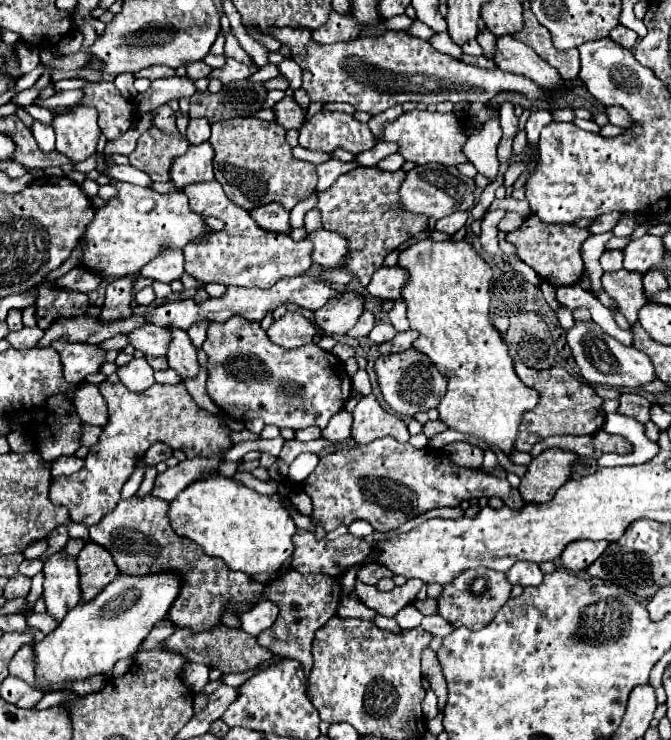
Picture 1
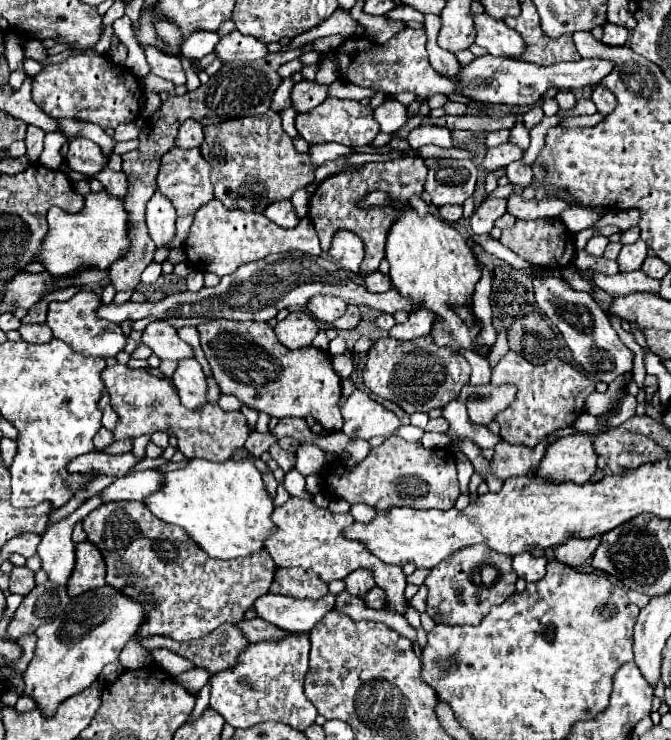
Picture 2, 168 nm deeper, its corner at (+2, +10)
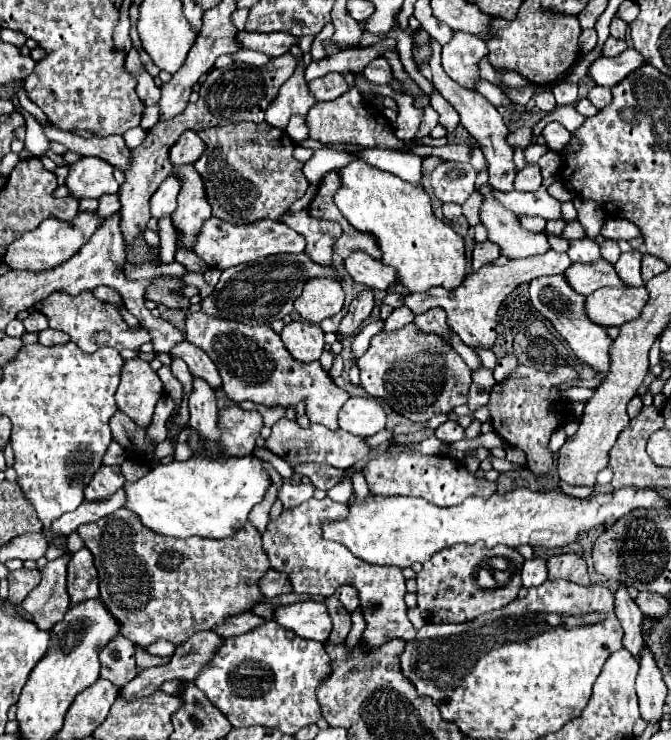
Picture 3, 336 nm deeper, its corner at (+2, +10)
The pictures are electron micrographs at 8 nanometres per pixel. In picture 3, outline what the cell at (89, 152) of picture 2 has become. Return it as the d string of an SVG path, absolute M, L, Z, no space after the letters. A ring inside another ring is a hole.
M85 156L71 164L65 184L69 196L75 200L99 200L103 194L115 194L119 190L119 184L113 178L113 166L105 164L105 160L97 160L95 156Z

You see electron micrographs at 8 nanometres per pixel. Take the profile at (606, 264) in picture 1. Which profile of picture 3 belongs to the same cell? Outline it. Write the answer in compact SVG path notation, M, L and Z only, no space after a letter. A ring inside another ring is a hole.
M603 240L603 242L601 242L601 256L603 256L605 260L609 260L611 264L615 264L615 262L619 260L619 256L621 256L619 244L613 242L613 240Z

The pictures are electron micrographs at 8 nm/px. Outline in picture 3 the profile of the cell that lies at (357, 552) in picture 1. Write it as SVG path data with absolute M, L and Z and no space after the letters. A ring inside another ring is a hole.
M312 497L293 510L283 510L277 520L269 522L267 532L263 534L263 550L269 556L271 568L285 572L289 576L293 592L297 594L322 595L326 598L334 595L343 584L355 586L365 618L365 630L361 636L365 650L375 650L393 638L413 640L417 636L417 630L407 618L407 606L403 600L405 578L401 574L401 568L363 564L363 560L357 560L357 556L349 554L349 550L342 544L321 540L321 520L341 520L341 516L347 516L347 512L343 512L343 504L333 502L328 497L321 500Z

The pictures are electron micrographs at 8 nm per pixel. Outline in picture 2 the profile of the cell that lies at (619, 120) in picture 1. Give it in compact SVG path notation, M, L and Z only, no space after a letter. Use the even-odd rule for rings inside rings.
M595 86L593 102L597 106L597 112L603 114L603 116L609 116L613 112L613 108L615 108L615 96L603 86Z

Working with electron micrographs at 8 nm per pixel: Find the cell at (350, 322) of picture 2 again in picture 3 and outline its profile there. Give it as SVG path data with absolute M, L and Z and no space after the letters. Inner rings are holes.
M343 308L339 314L335 314L335 316L327 318L327 320L323 320L319 326L323 328L323 332L337 332L339 322L341 322L341 318L343 318L343 316L345 316L345 308Z

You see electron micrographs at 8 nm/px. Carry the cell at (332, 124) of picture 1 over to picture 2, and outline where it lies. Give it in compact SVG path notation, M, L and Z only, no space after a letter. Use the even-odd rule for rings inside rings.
M327 98L321 102L313 112L297 114L295 128L309 144L325 144L325 142L337 142L345 146L365 146L371 144L371 140L379 134L379 124L373 120L373 110L369 106L363 106L355 100L339 100L339 98Z

